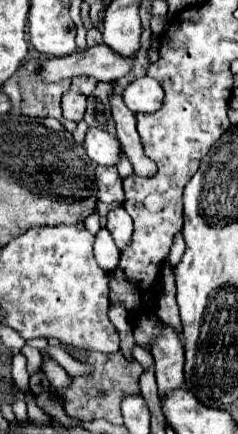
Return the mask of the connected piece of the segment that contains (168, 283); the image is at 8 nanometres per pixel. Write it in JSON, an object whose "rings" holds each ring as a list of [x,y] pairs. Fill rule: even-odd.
{"rings":[[[162,270],[160,278],[162,278],[162,296],[158,302],[158,318],[182,338],[182,326],[180,326],[176,292],[174,292],[174,274],[172,270]]]}

